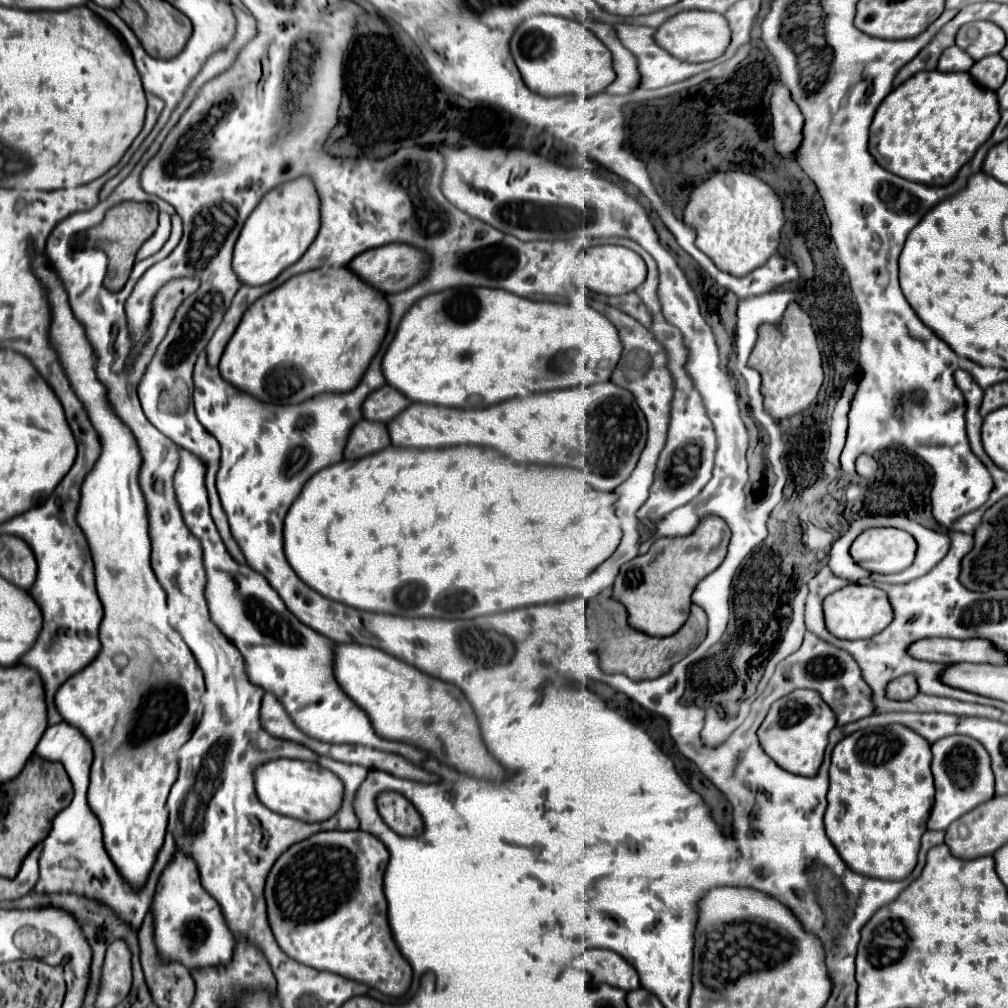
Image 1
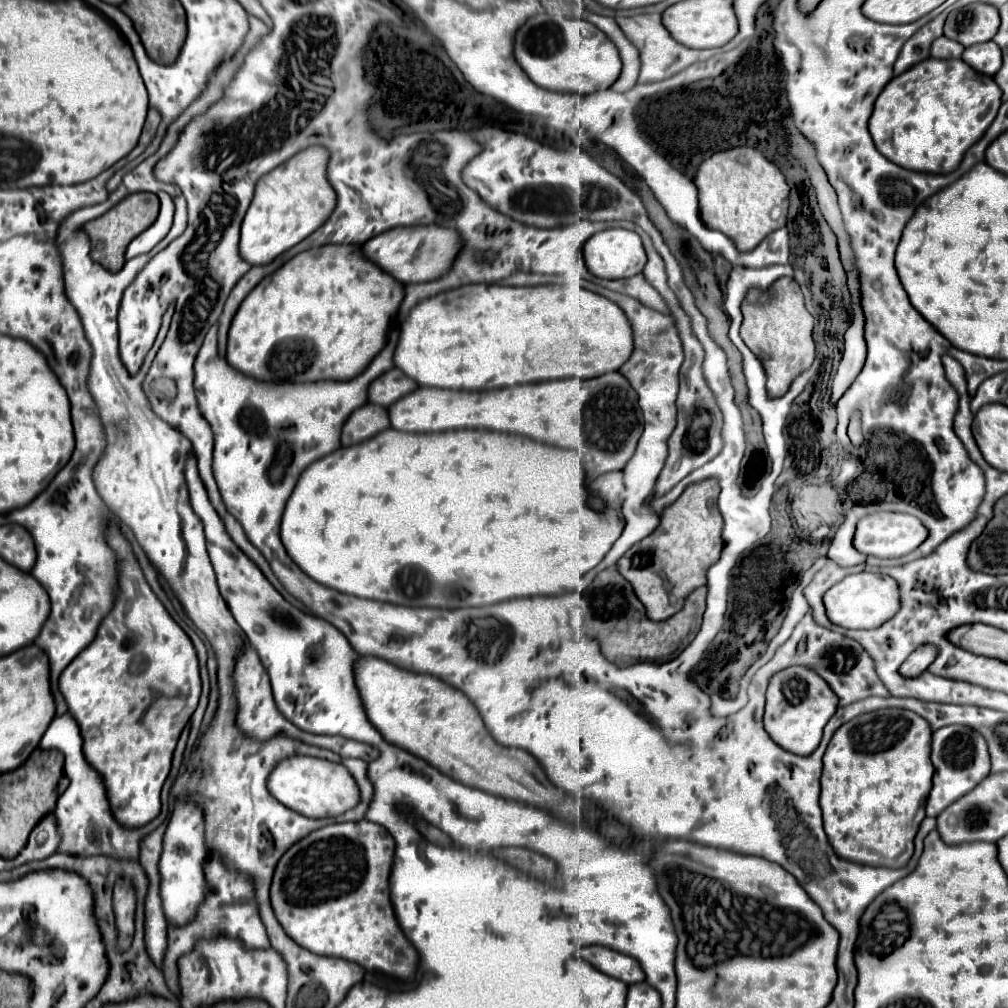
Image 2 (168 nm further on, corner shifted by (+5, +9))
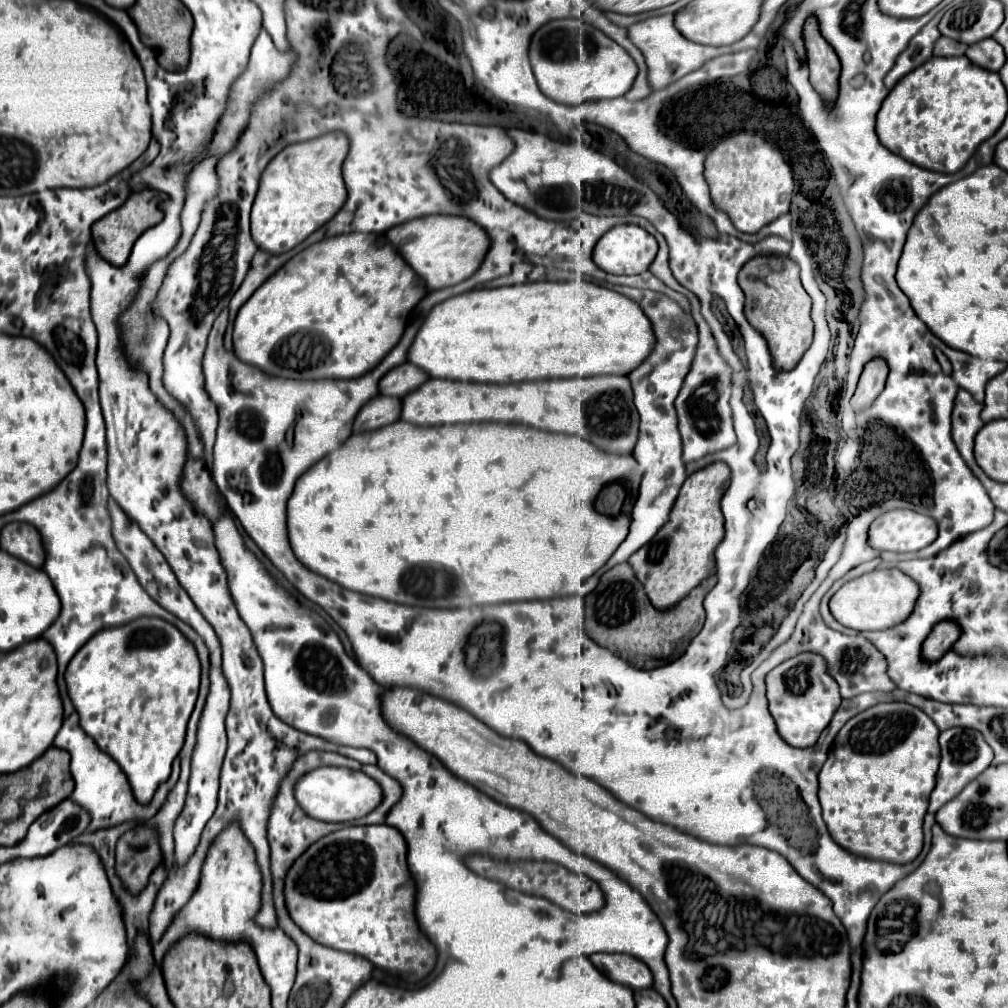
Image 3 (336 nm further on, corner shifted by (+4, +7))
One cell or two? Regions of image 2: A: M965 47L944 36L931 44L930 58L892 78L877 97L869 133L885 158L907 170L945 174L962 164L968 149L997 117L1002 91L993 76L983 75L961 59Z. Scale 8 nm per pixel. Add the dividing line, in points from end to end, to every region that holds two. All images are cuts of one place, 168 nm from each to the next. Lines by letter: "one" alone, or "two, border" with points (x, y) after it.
A: two, border (930, 57), (945, 58), (960, 59)

